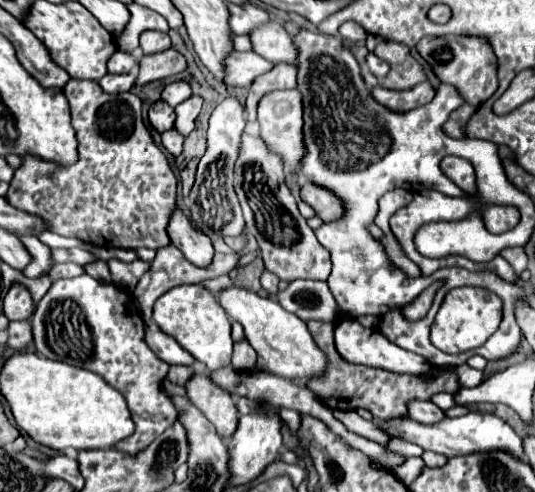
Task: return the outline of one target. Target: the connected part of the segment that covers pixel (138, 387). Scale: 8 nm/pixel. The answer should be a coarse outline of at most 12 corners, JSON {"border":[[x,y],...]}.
{"border":[[52,283],[30,323],[40,355],[124,395],[138,455],[176,421],[168,365],[130,291]]}

